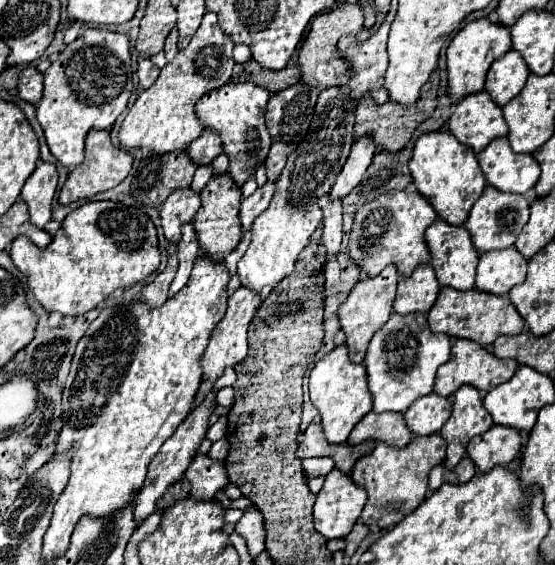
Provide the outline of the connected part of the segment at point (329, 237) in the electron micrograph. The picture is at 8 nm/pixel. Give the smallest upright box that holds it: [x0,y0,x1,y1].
[319,195,343,259]

